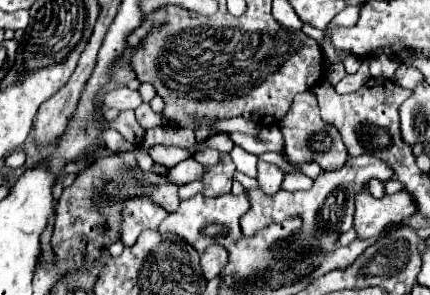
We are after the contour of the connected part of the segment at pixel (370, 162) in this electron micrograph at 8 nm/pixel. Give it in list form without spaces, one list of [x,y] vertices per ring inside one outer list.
[[[360,155],[360,157],[350,157],[342,169],[336,169],[330,173],[320,173],[314,179],[314,185],[306,191],[294,191],[294,193],[278,191],[276,195],[266,195],[260,189],[248,191],[252,207],[240,221],[242,231],[250,237],[258,229],[262,229],[270,223],[280,223],[280,221],[290,219],[290,217],[302,217],[304,219],[302,229],[306,229],[306,241],[310,241],[310,245],[322,245],[322,251],[330,253],[334,249],[334,241],[338,239],[338,235],[352,227],[354,195],[370,179],[378,179],[378,181],[386,183],[392,177],[394,177],[394,173],[384,161],[380,161],[372,155]]]

